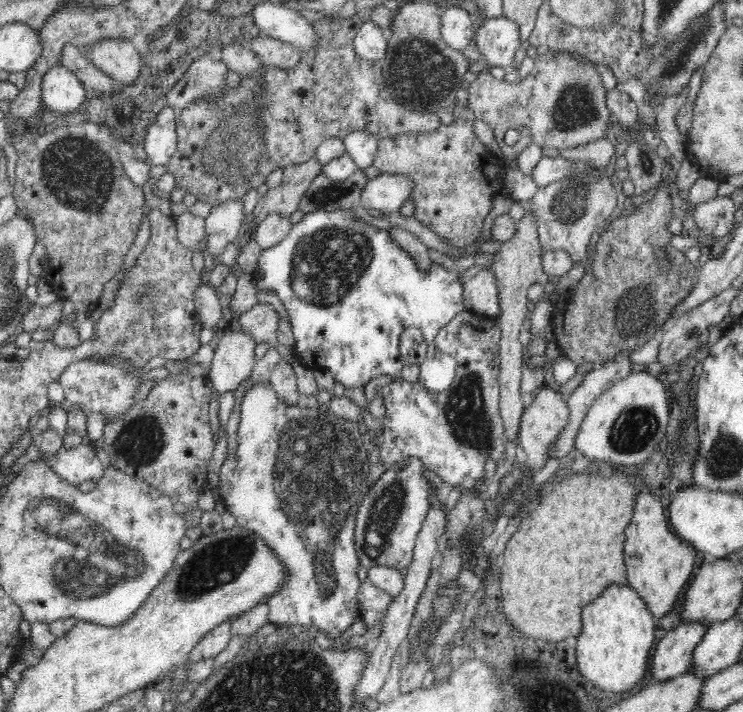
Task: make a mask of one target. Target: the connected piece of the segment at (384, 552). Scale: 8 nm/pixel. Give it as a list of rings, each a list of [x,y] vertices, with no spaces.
[[[406,457],[388,466],[364,496],[355,520],[355,552],[367,570],[380,565],[404,572],[412,562],[417,536],[431,508],[432,482],[424,470],[418,457]]]

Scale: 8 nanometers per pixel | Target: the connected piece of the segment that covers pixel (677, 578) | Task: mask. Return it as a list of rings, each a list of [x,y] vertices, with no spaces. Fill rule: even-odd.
[[[644,486],[635,496],[632,504],[633,513],[626,530],[624,540],[624,558],[626,558],[627,580],[632,589],[640,593],[648,609],[656,620],[668,614],[678,600],[678,594],[686,588],[694,562],[695,550],[680,539],[668,528],[669,522],[664,518],[664,508],[654,494],[650,494]]]

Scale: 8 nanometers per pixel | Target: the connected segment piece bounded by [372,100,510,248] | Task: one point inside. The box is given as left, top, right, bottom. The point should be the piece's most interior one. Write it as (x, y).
(457, 180)

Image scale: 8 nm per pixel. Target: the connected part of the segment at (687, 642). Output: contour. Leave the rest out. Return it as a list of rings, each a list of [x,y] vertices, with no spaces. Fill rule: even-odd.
[[[682,624],[668,631],[658,642],[652,654],[650,674],[654,680],[672,680],[688,672],[691,652],[707,631],[701,624]]]

